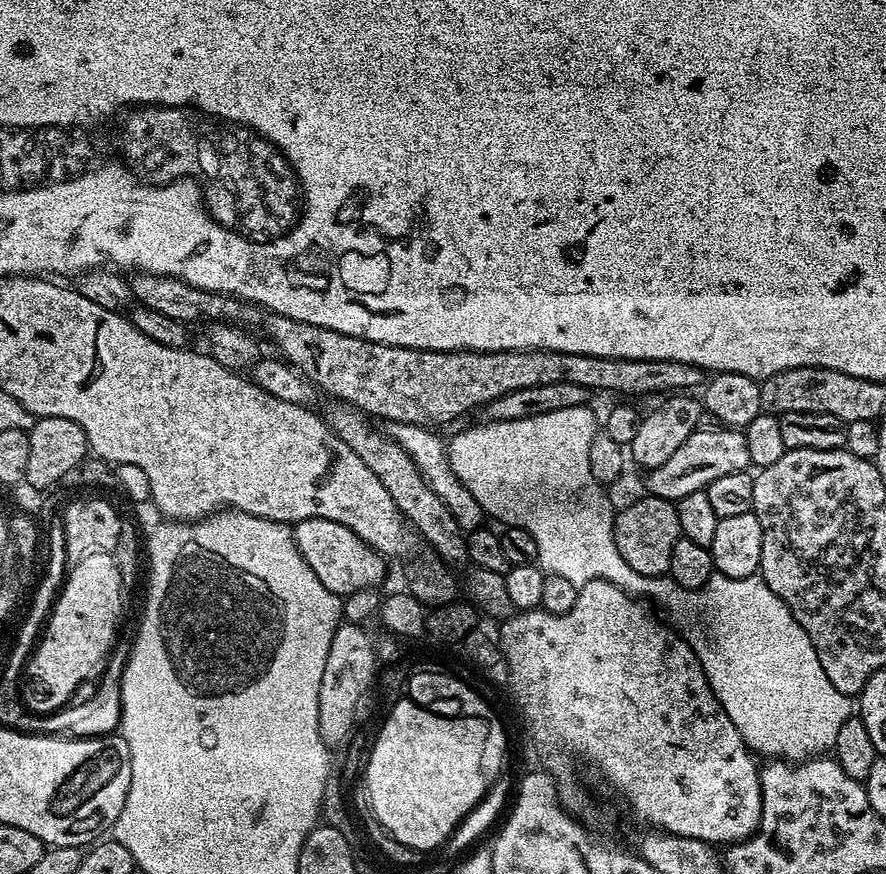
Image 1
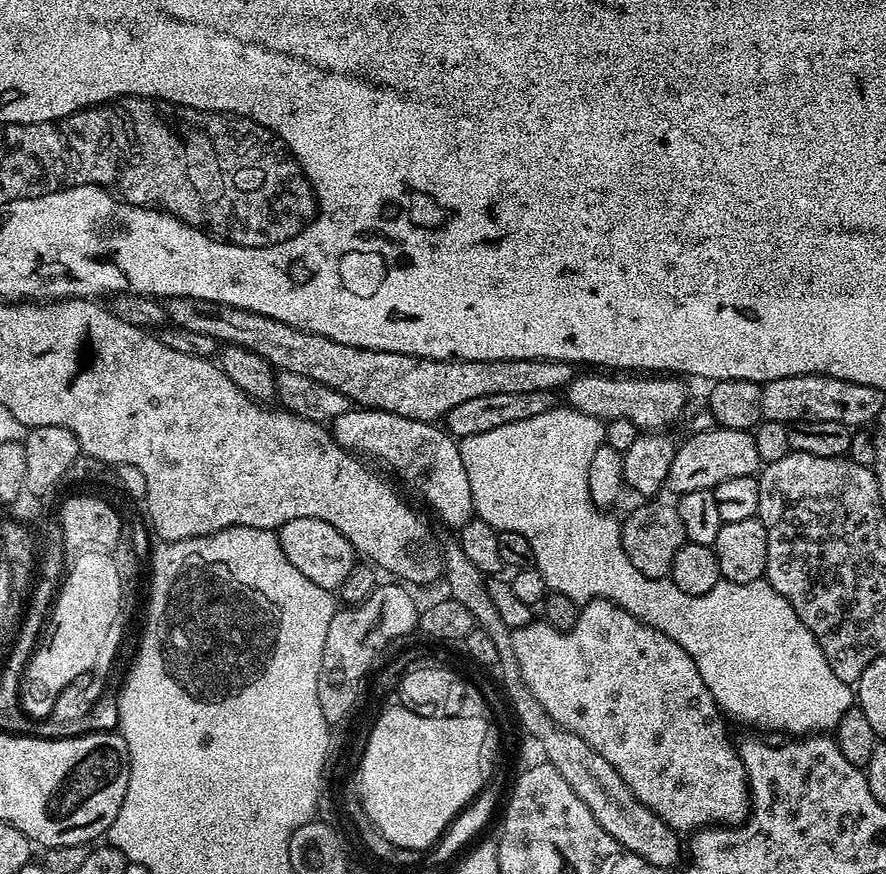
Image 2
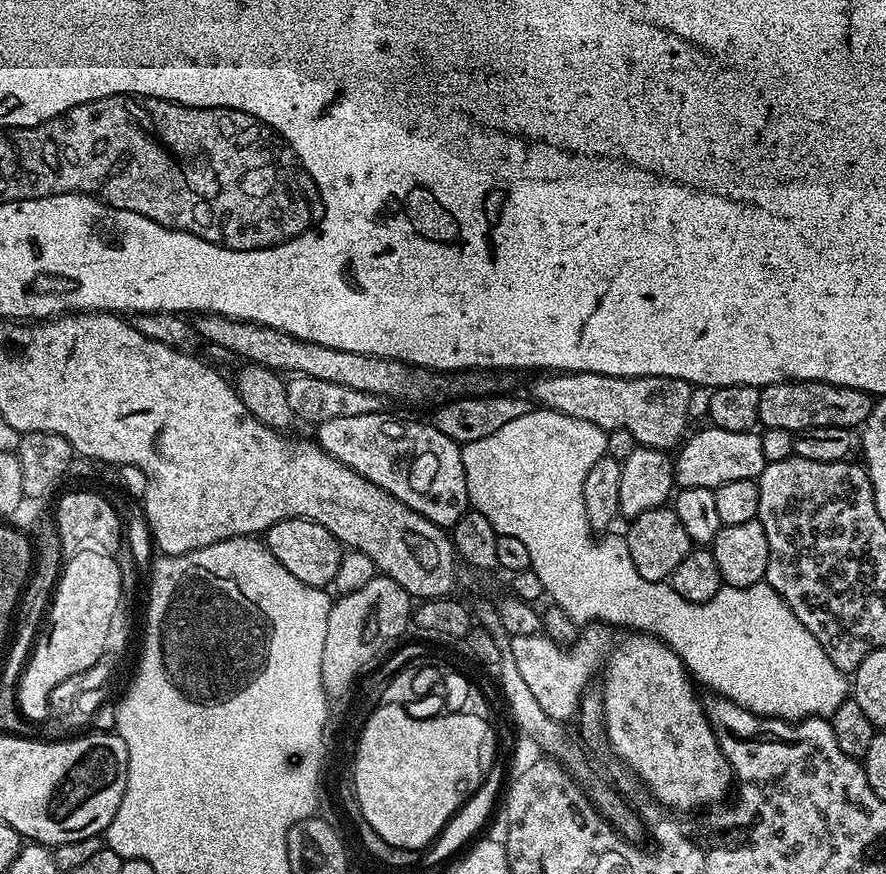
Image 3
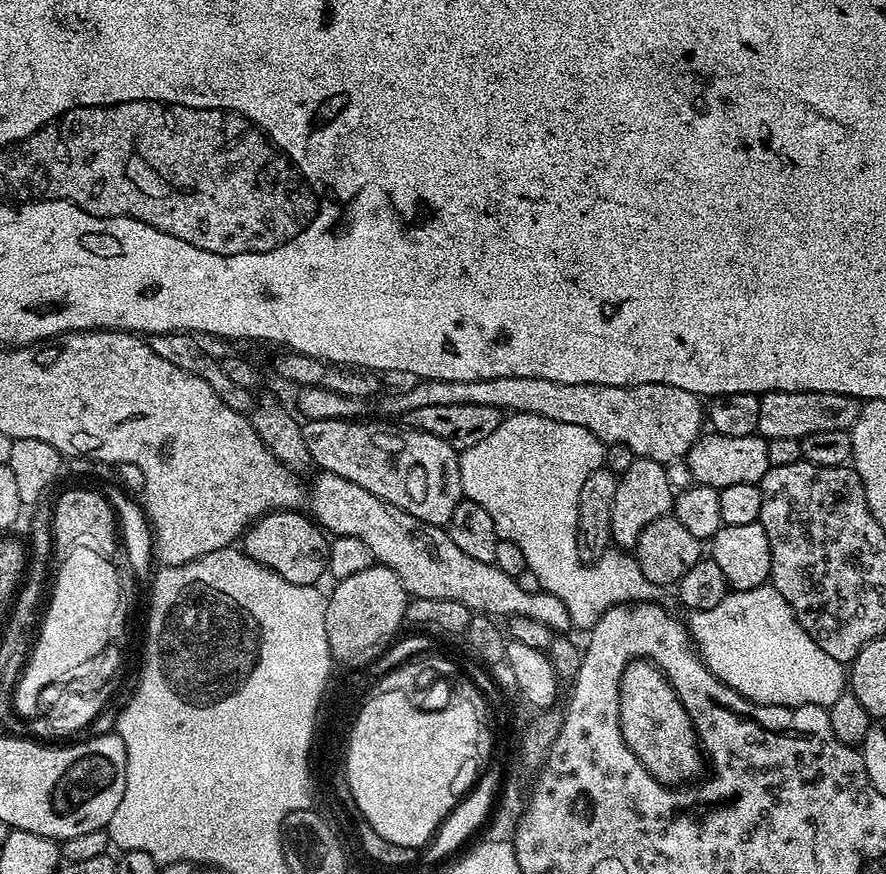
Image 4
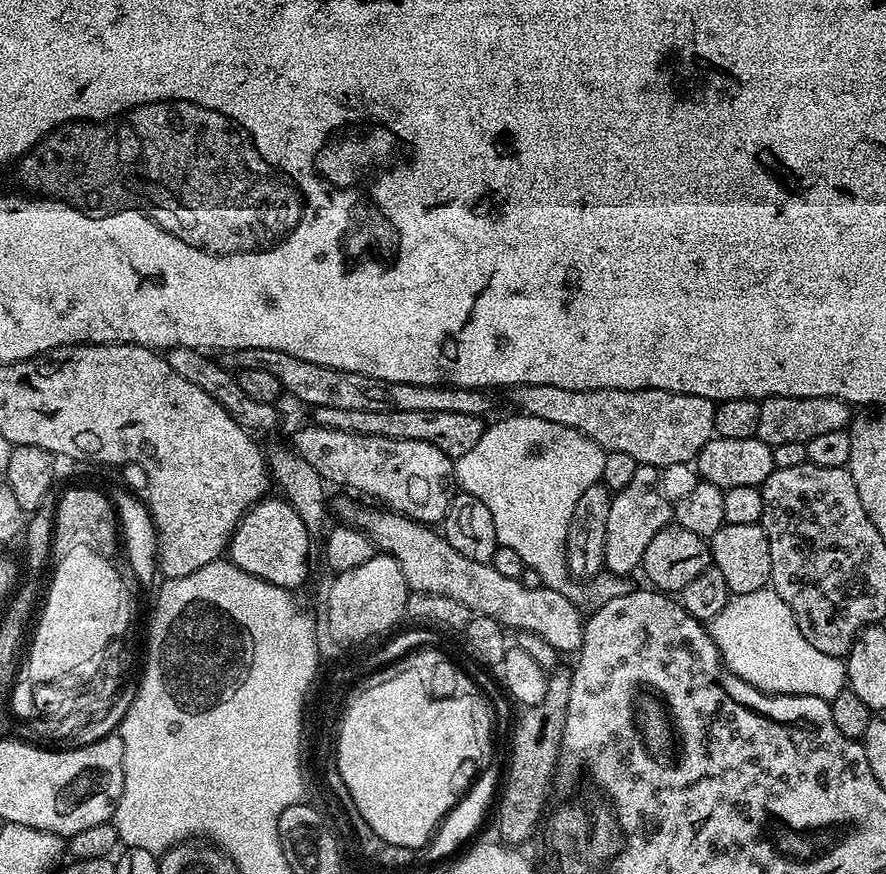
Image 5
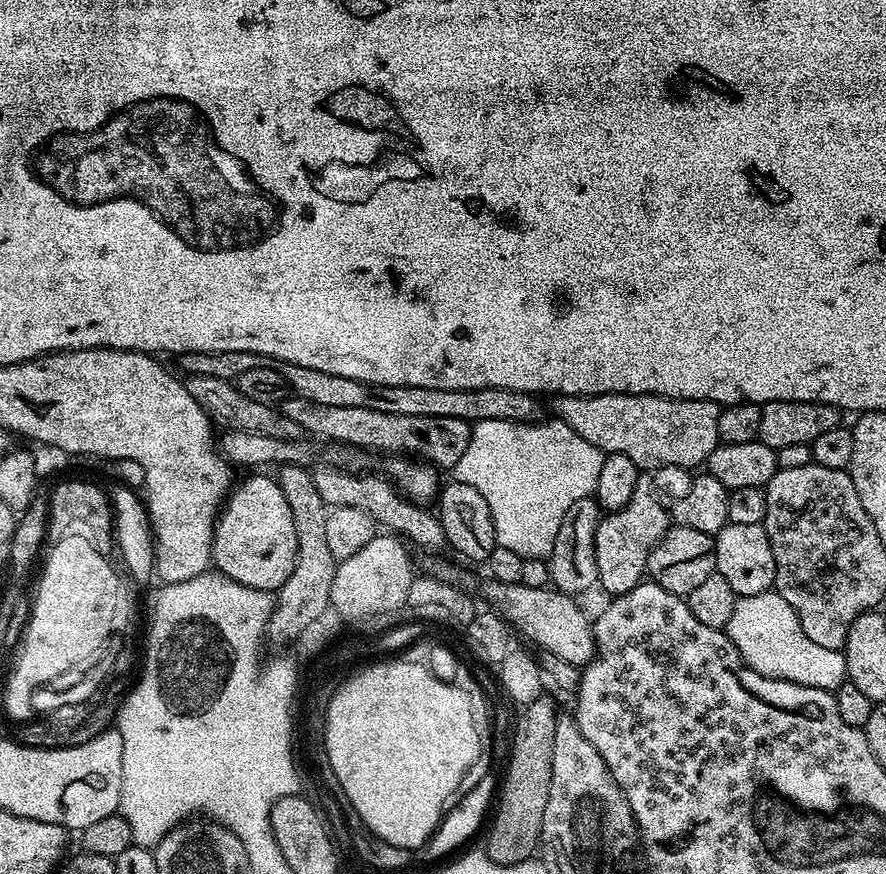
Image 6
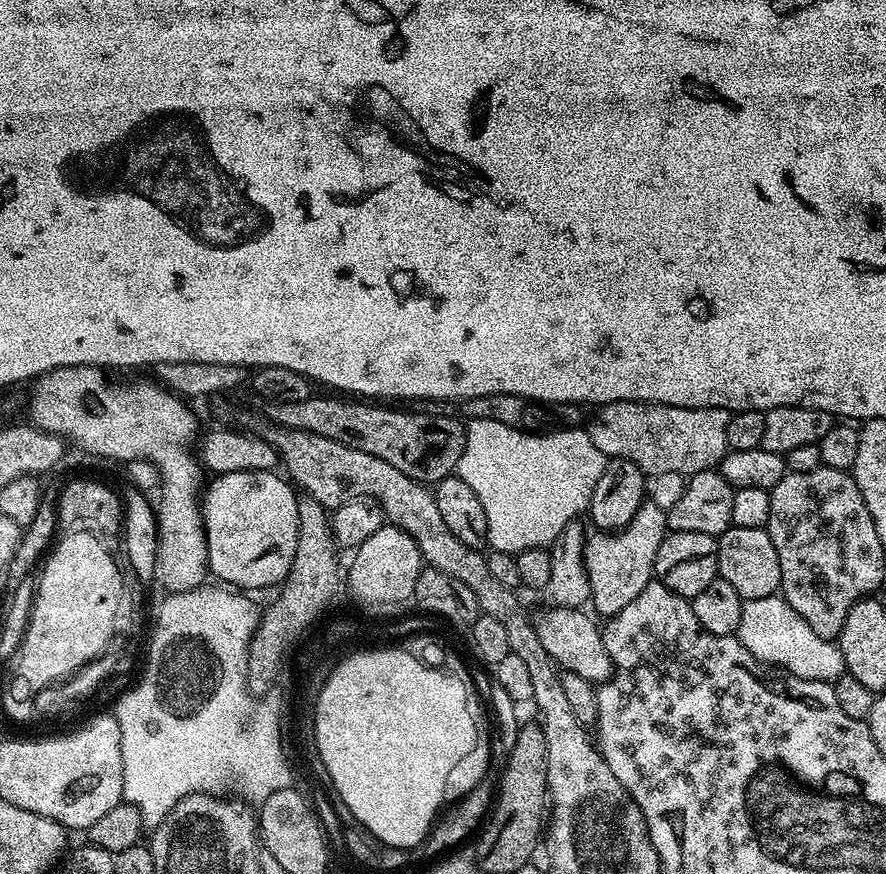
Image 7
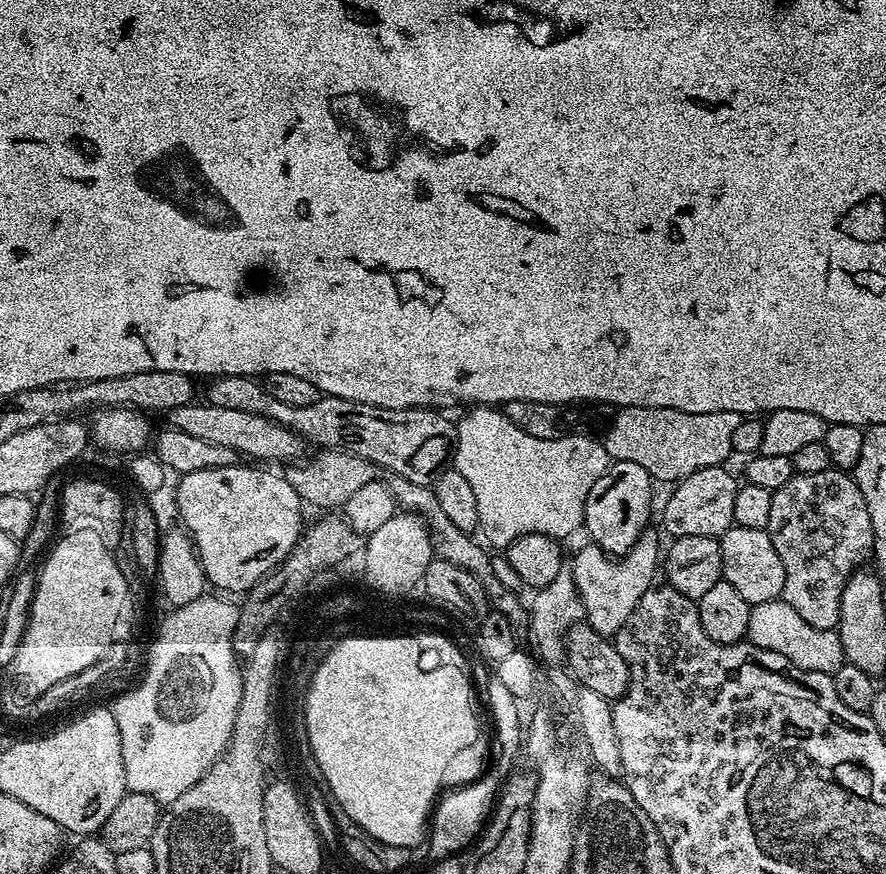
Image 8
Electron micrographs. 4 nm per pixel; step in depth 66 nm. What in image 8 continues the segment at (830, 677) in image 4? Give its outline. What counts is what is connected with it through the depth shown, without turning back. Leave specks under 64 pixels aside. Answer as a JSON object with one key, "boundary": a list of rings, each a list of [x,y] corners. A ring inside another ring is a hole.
{"boundary":[[[783,598],[752,605],[747,639],[760,648],[782,654],[782,658],[790,658],[790,662],[802,670],[831,674],[845,663],[839,631],[830,628],[818,630],[810,626],[810,622],[805,622],[794,611],[794,606],[787,604]]]}

